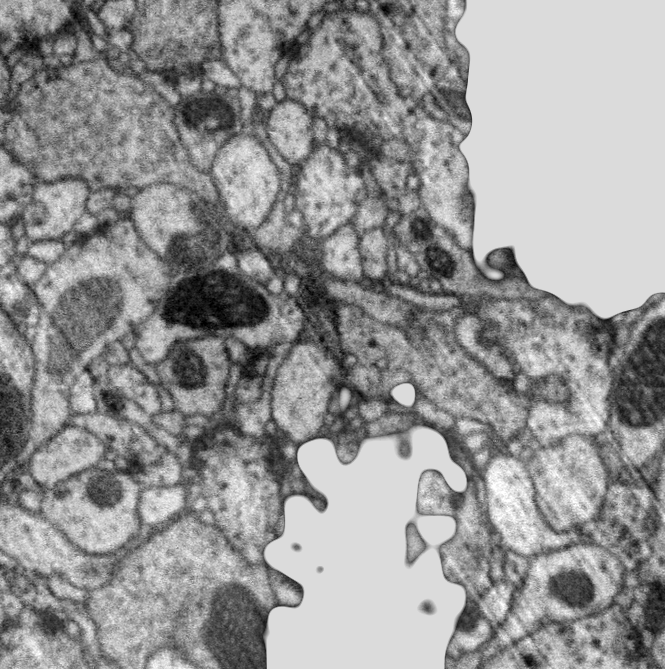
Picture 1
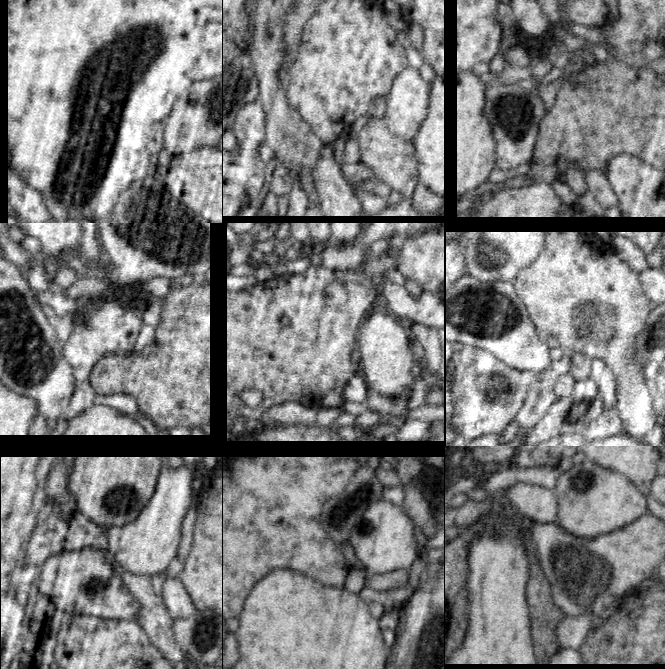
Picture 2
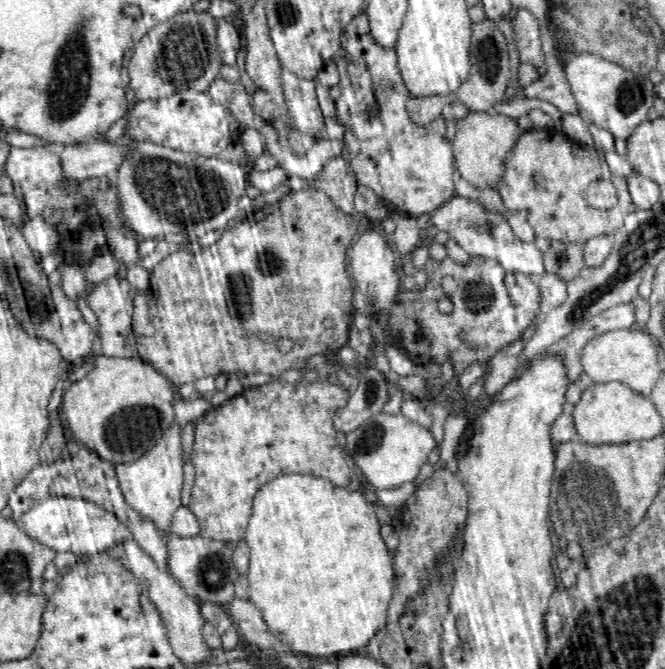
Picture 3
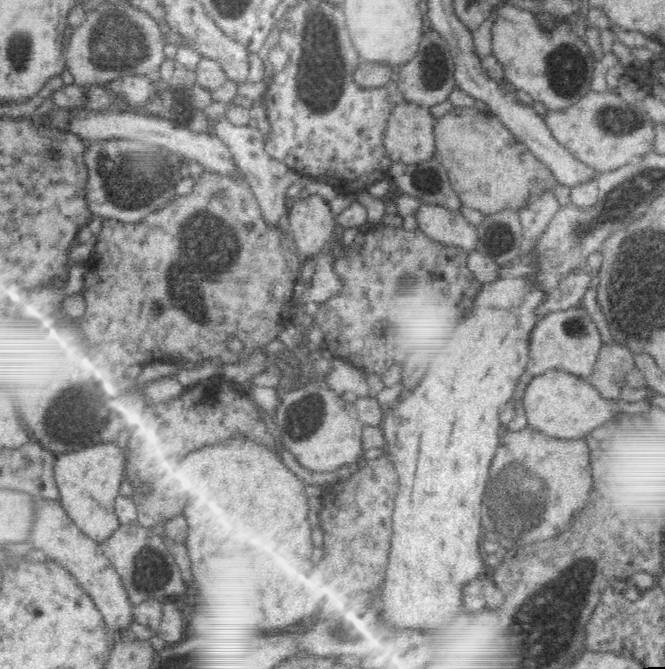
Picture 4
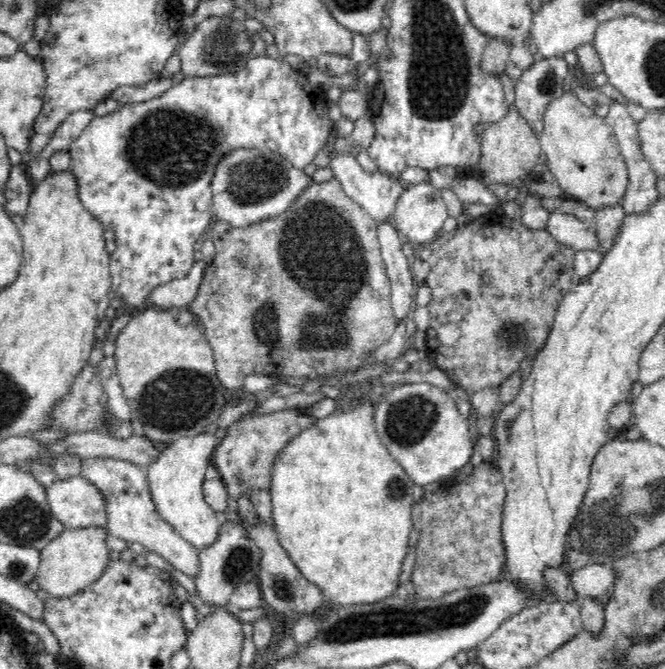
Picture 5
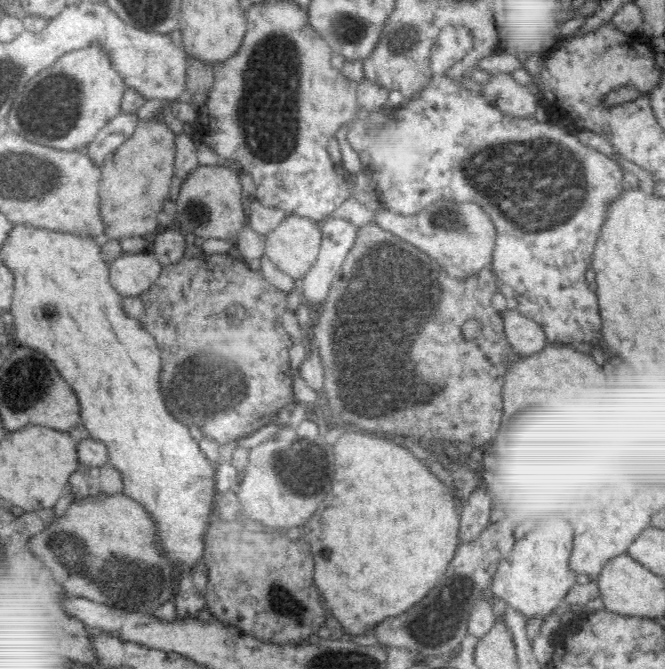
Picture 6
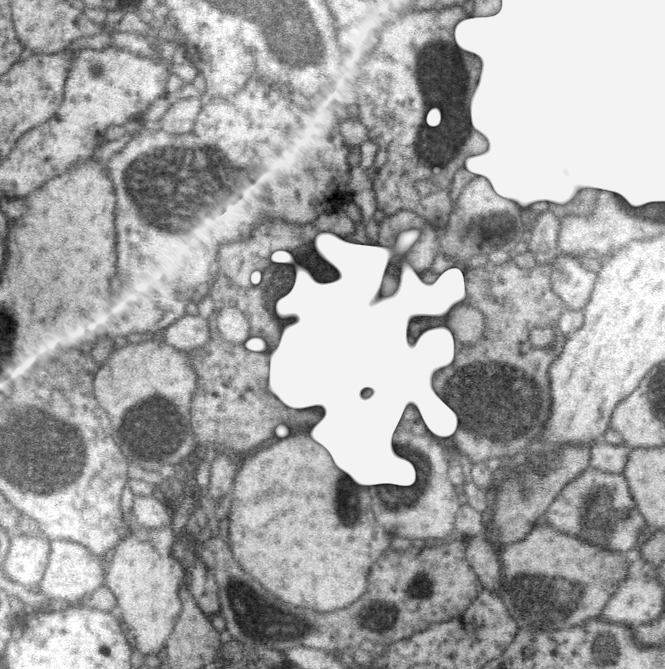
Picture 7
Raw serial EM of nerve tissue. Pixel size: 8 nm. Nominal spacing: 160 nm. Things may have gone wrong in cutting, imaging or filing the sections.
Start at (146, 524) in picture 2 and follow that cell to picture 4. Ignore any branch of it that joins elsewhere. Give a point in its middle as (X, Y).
(88, 481)

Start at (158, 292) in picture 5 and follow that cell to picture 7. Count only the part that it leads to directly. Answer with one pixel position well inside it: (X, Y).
(189, 332)

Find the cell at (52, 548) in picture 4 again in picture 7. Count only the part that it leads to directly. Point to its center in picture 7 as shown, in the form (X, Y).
(53, 451)

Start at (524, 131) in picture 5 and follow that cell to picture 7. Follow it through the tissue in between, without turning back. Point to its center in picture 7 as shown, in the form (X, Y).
(487, 219)

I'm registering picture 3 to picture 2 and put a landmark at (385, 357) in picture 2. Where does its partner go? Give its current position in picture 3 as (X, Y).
(375, 287)

